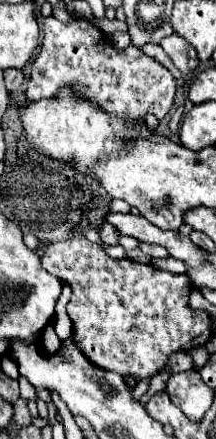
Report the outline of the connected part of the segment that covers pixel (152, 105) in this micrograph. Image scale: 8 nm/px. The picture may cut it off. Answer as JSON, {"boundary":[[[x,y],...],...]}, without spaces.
{"boundary":[[[45,17],[41,51],[31,67],[27,99],[37,101],[41,97],[51,97],[65,83],[75,83],[77,91],[85,93],[107,113],[127,119],[143,115],[145,107],[145,111],[155,113],[161,121],[173,107],[177,93],[177,83],[169,69],[147,57],[137,47],[129,45],[127,49],[113,49],[101,31],[87,19],[71,19],[69,23],[61,23],[55,17]]]}

